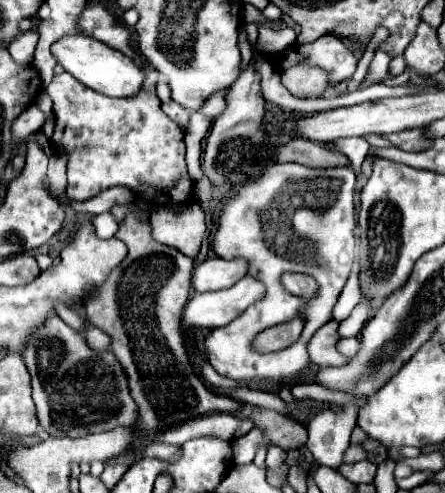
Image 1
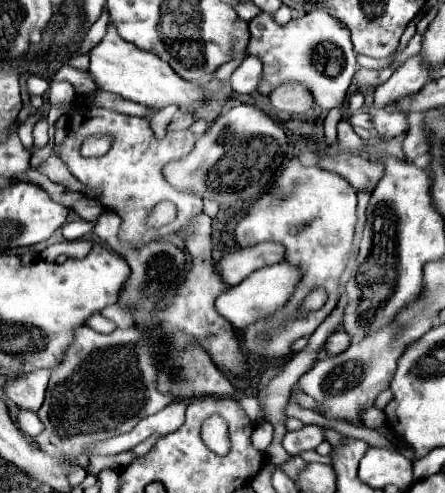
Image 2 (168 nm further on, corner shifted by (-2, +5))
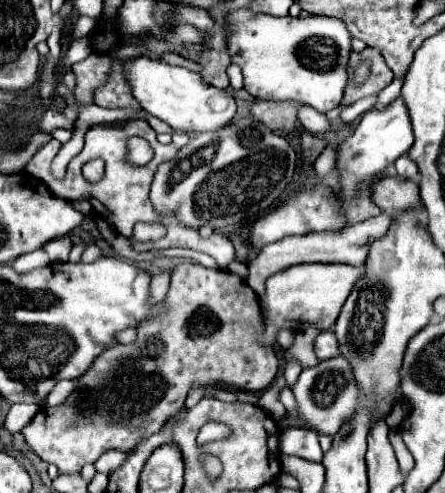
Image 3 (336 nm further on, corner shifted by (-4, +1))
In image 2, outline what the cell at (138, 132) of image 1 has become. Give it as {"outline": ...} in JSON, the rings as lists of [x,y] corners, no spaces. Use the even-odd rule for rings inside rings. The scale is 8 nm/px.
{"outline":[[[86,105],[74,108],[70,116],[68,138],[62,144],[60,158],[68,164],[70,172],[82,184],[102,190],[100,192],[102,196],[98,198],[102,206],[110,206],[118,210],[124,224],[124,228],[120,228],[122,240],[132,244],[144,244],[178,232],[184,224],[190,222],[190,218],[194,218],[202,210],[202,200],[198,194],[176,190],[162,174],[168,162],[184,158],[194,148],[194,144],[196,144],[196,136],[190,130],[166,130],[166,136],[158,138],[150,128],[148,118],[126,116],[116,110]],[[90,134],[112,134],[114,136],[112,148],[100,158],[84,158],[80,154],[80,144]],[[158,202],[172,202],[178,210],[176,220],[166,228],[148,226],[148,216]]]}

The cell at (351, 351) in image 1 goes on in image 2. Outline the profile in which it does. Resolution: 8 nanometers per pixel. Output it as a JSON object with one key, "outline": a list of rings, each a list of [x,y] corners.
{"outline":[[[344,330],[334,332],[334,336],[330,336],[330,340],[326,340],[326,348],[330,354],[340,354],[350,346],[350,336]]]}

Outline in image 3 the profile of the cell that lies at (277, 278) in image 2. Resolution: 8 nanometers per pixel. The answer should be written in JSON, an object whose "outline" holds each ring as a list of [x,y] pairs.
{"outline":[[[296,264],[296,268],[286,268],[284,272],[270,276],[266,294],[262,296],[262,302],[268,308],[262,340],[274,344],[280,328],[304,330],[304,326],[314,326],[318,330],[330,330],[362,272],[364,266],[350,264]]]}

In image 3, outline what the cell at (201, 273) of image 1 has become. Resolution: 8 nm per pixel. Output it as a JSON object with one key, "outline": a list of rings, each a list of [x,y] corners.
{"outline":[[[380,214],[376,218],[370,218],[366,222],[360,222],[360,224],[354,224],[354,226],[346,226],[342,230],[336,230],[336,232],[310,232],[310,234],[304,234],[304,236],[286,236],[284,240],[278,240],[278,242],[272,242],[268,246],[262,248],[262,252],[252,260],[248,262],[248,286],[254,288],[254,292],[258,296],[264,296],[264,282],[280,272],[280,270],[286,270],[290,266],[296,266],[296,264],[302,264],[302,262],[348,262],[348,264],[364,264],[366,258],[368,258],[368,250],[372,246],[374,240],[382,238],[388,228],[392,226],[394,218],[388,216],[388,214]]]}

